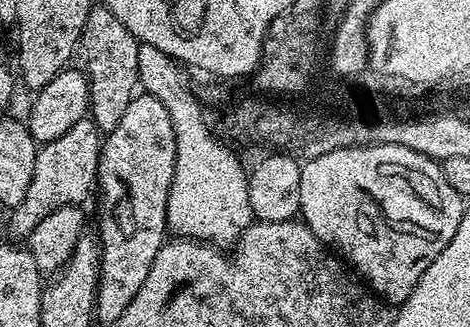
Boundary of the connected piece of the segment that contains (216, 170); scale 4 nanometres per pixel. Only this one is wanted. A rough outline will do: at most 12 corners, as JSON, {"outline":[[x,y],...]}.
{"outline":[[139,48],[175,128],[168,229],[218,248],[251,225],[249,174],[209,131],[186,71]]}

